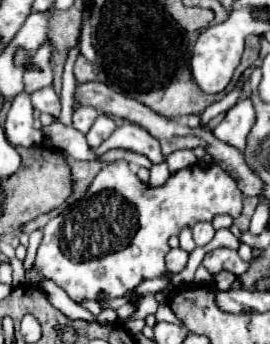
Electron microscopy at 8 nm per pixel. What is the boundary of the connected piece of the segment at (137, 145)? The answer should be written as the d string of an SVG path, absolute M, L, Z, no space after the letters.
M128 121L124 125L116 127L116 131L96 149L96 153L102 155L102 153L106 153L108 149L114 149L114 147L144 153L152 163L164 163L164 159L166 159L158 139L152 137L144 127L128 123Z

